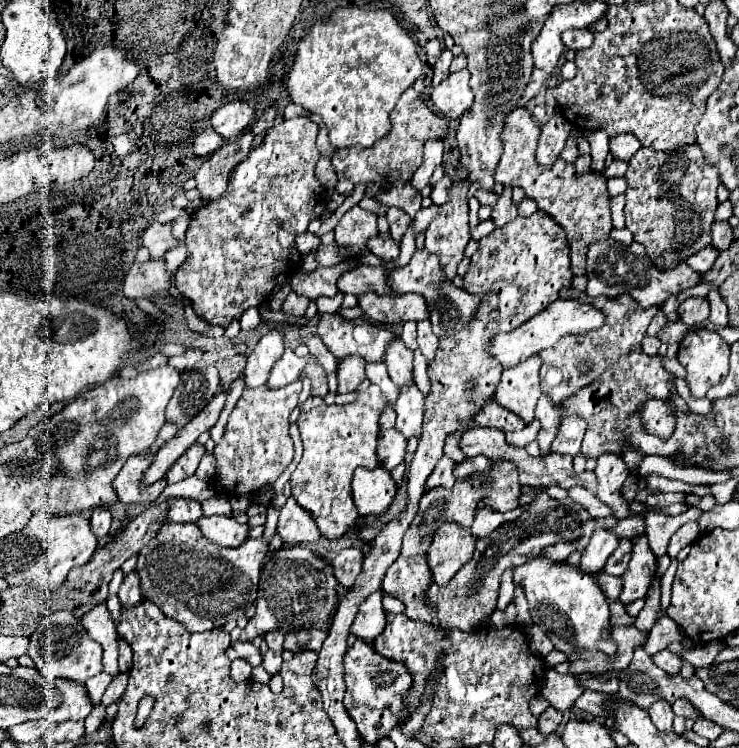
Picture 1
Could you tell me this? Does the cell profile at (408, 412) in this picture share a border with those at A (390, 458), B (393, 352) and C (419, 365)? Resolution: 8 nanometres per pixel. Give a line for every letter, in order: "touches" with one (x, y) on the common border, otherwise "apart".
A: touches (401, 433)
B: touches (405, 382)
C: touches (418, 387)

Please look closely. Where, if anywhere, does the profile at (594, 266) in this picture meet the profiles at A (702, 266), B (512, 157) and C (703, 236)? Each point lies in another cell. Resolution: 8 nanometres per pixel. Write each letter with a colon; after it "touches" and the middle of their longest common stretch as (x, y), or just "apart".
A: touches (693, 269)
B: touches (587, 251)
C: touches (644, 250)

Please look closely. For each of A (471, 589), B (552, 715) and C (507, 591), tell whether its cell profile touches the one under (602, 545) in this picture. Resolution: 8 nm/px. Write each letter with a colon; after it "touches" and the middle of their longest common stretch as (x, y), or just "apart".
A: touches (589, 537)
B: apart
C: apart

